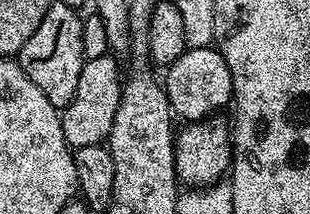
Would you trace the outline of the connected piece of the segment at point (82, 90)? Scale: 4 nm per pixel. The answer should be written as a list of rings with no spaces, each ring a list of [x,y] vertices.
[[[113,55],[86,60],[80,70],[80,82],[76,82],[76,94],[72,94],[72,102],[61,109],[64,138],[71,149],[84,146],[105,145],[110,139],[112,118],[116,118],[116,110],[120,106],[123,81],[118,80],[118,64]]]

